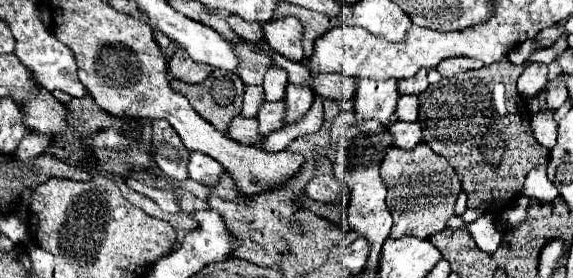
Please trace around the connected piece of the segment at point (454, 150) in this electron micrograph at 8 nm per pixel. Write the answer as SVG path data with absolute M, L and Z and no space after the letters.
M505 57L478 71L466 71L458 77L446 79L436 89L434 85L428 85L428 89L418 95L418 125L422 127L424 143L456 169L462 181L462 189L468 195L470 209L478 209L482 205L494 207L488 211L488 215L492 215L492 211L508 209L522 195L528 171L540 165L548 165L548 149L536 143L536 139L532 137L530 111L524 97L520 97L518 93L517 79L522 69L524 65L515 65Z

